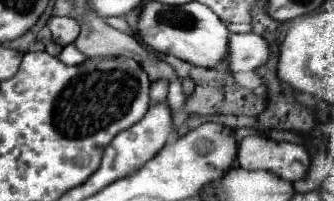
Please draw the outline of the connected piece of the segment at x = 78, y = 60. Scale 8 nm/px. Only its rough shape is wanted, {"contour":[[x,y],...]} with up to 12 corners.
{"contour":[[72,44],[56,56],[64,64],[82,64],[86,56]]}

